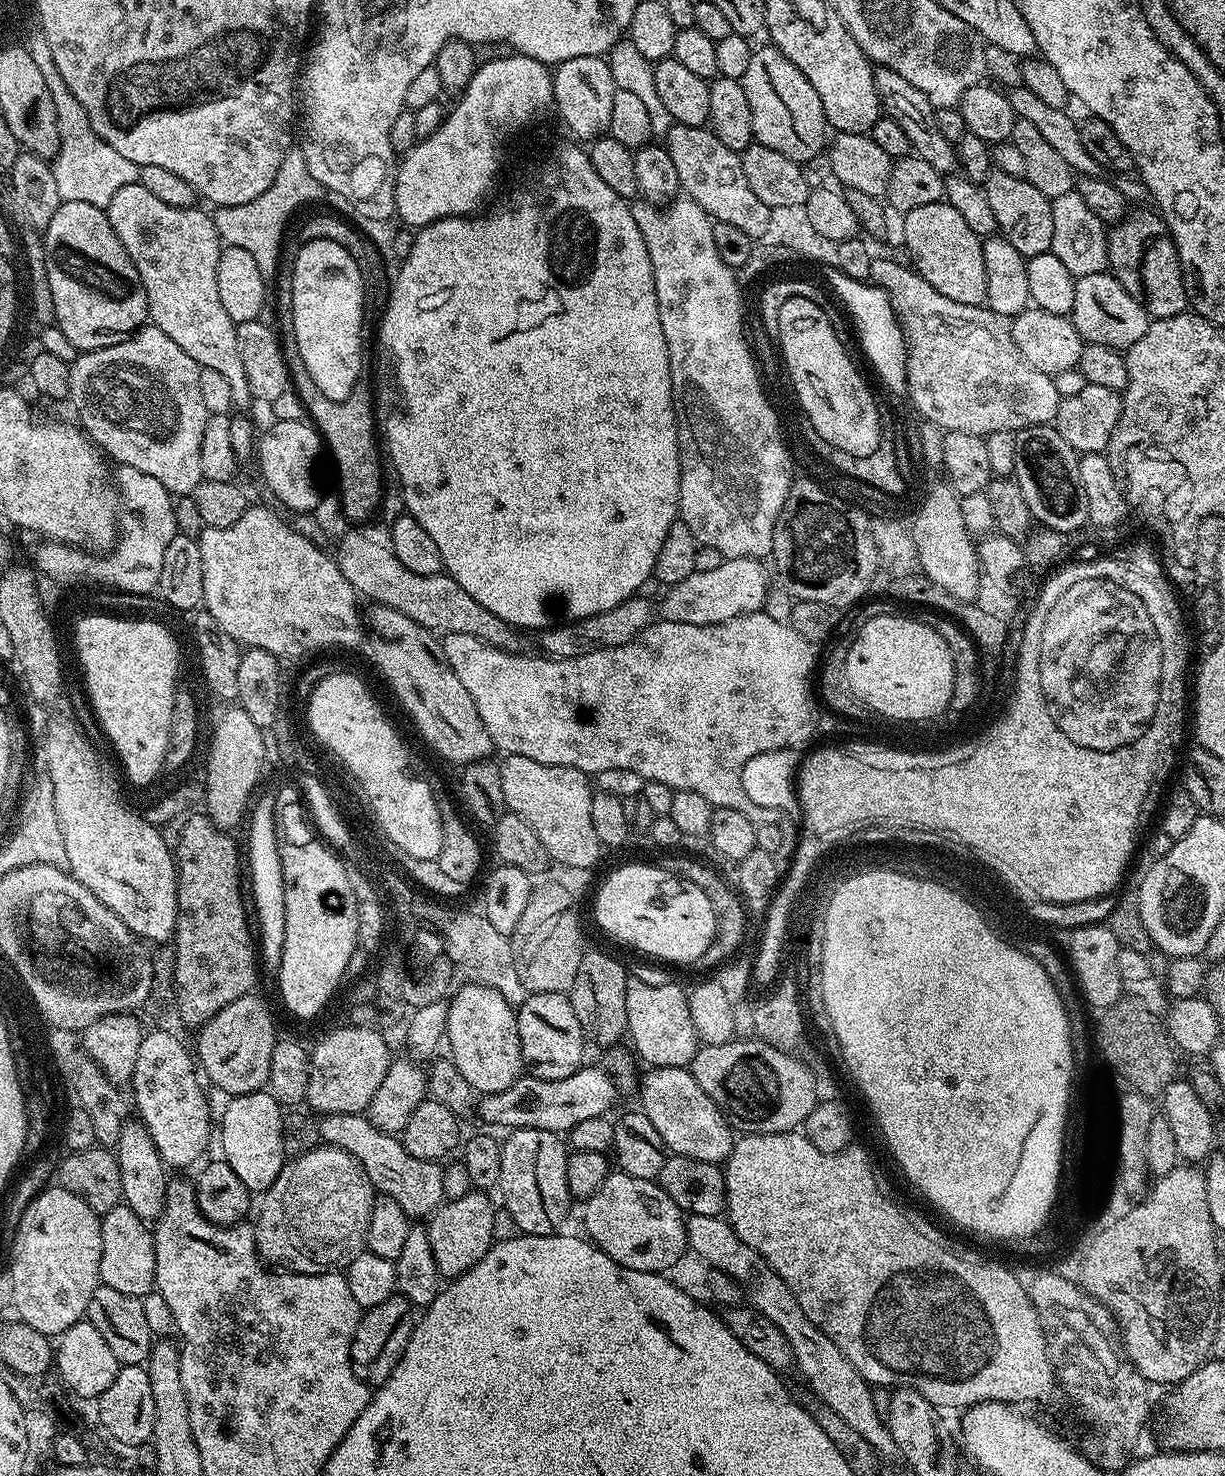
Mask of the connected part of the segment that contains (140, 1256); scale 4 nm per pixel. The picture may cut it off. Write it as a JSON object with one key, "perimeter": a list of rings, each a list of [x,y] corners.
{"perimeter":[[[123,1202],[115,1204],[100,1216],[102,1234],[102,1262],[100,1282],[103,1287],[118,1290],[121,1294],[144,1297],[156,1286],[156,1255],[154,1254],[153,1229],[130,1206]]]}

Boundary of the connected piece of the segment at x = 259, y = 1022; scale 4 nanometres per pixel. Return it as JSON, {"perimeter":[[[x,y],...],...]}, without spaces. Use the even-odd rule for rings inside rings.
{"perimeter":[[[249,994],[231,1001],[230,1006],[222,1006],[214,1018],[199,1025],[197,1032],[200,1033],[196,1036],[194,1056],[206,1080],[208,1075],[209,1085],[212,1083],[214,1087],[221,1088],[228,1098],[258,1092],[267,1085],[274,1048],[272,1024],[260,994]]]}

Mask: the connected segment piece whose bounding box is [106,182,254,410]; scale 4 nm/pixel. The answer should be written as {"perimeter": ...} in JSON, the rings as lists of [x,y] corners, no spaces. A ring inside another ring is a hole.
{"perimeter":[[[140,183],[122,186],[106,209],[110,226],[114,226],[114,234],[118,234],[118,242],[126,246],[126,254],[134,262],[138,270],[138,278],[142,278],[142,286],[148,299],[148,314],[151,323],[162,334],[174,338],[190,358],[201,368],[218,370],[218,374],[230,382],[230,394],[233,405],[244,410],[248,403],[253,403],[254,397],[250,390],[250,382],[246,382],[246,370],[242,370],[242,354],[238,354],[238,334],[236,325],[226,314],[218,299],[218,258],[222,241],[214,226],[211,215],[206,211],[199,212],[199,207],[175,208],[166,206],[166,202],[154,198],[150,190],[143,188]]]}

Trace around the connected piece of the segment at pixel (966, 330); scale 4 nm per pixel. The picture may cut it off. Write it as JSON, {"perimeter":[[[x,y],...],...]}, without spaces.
{"perimeter":[[[880,258],[873,259],[870,266],[870,274],[872,275],[871,283],[885,292],[890,306],[893,307],[897,322],[900,324],[902,331],[904,331],[905,346],[908,353],[908,399],[911,407],[916,412],[917,410],[920,411],[927,423],[936,424],[941,430],[966,430],[966,434],[978,434],[985,437],[995,432],[1017,433],[1022,428],[1038,426],[1039,424],[1051,425],[1055,421],[1056,411],[1062,398],[1054,386],[1052,377],[1042,374],[1042,370],[1034,370],[1034,366],[1030,366],[1030,362],[1026,362],[1026,358],[1022,358],[1018,346],[1014,346],[1014,338],[1009,325],[1001,317],[995,316],[986,306],[954,302],[952,299],[946,298],[946,294],[938,294],[938,290],[934,290],[934,286],[930,286],[930,282],[926,282],[926,278],[922,278],[915,268],[898,266],[897,263],[887,258],[881,258],[881,260]]]}

